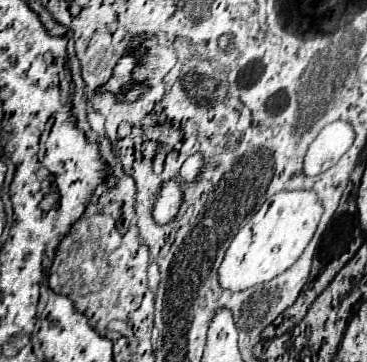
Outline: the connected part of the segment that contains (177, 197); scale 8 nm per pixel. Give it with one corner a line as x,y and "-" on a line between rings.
168,181
168,183
162,187
160,197
156,199
154,219
156,219
158,223
168,223
168,221
172,221
172,219
176,217
176,213
178,213
180,201
182,201
182,193
180,193
180,187
178,187
178,181

